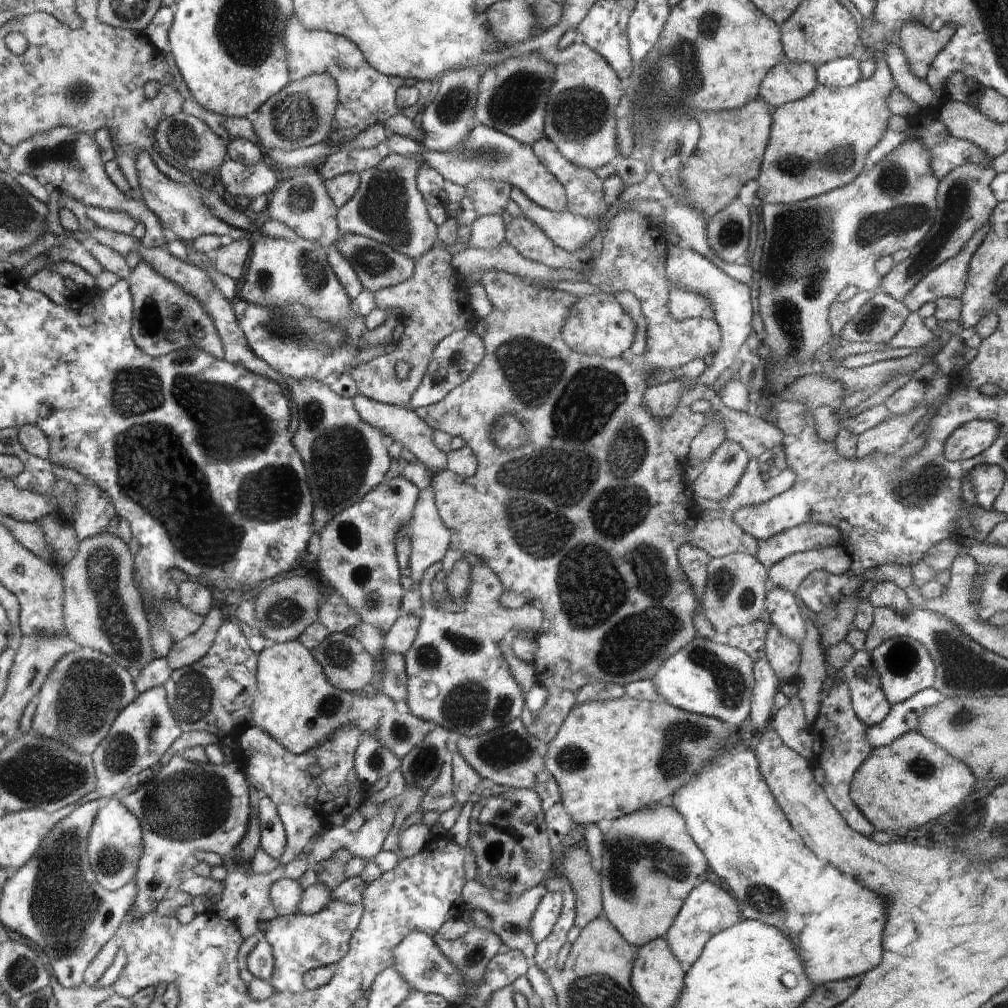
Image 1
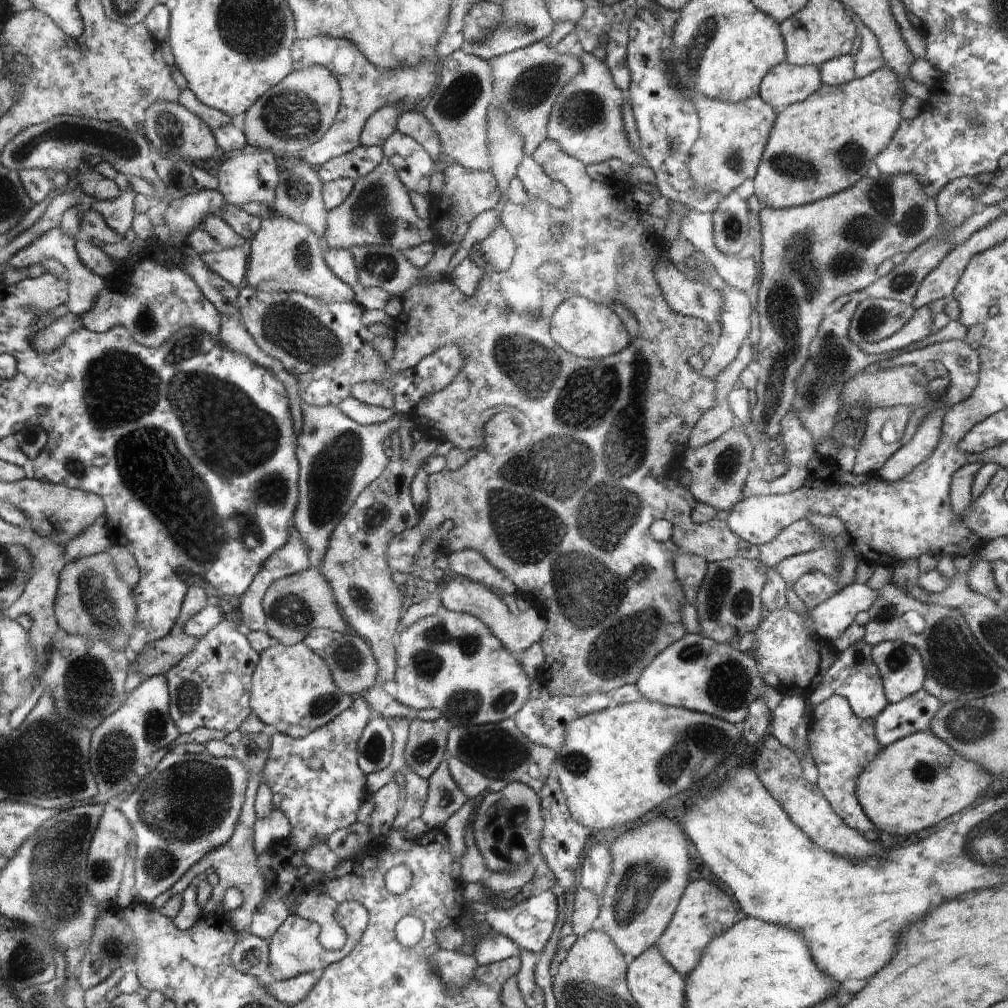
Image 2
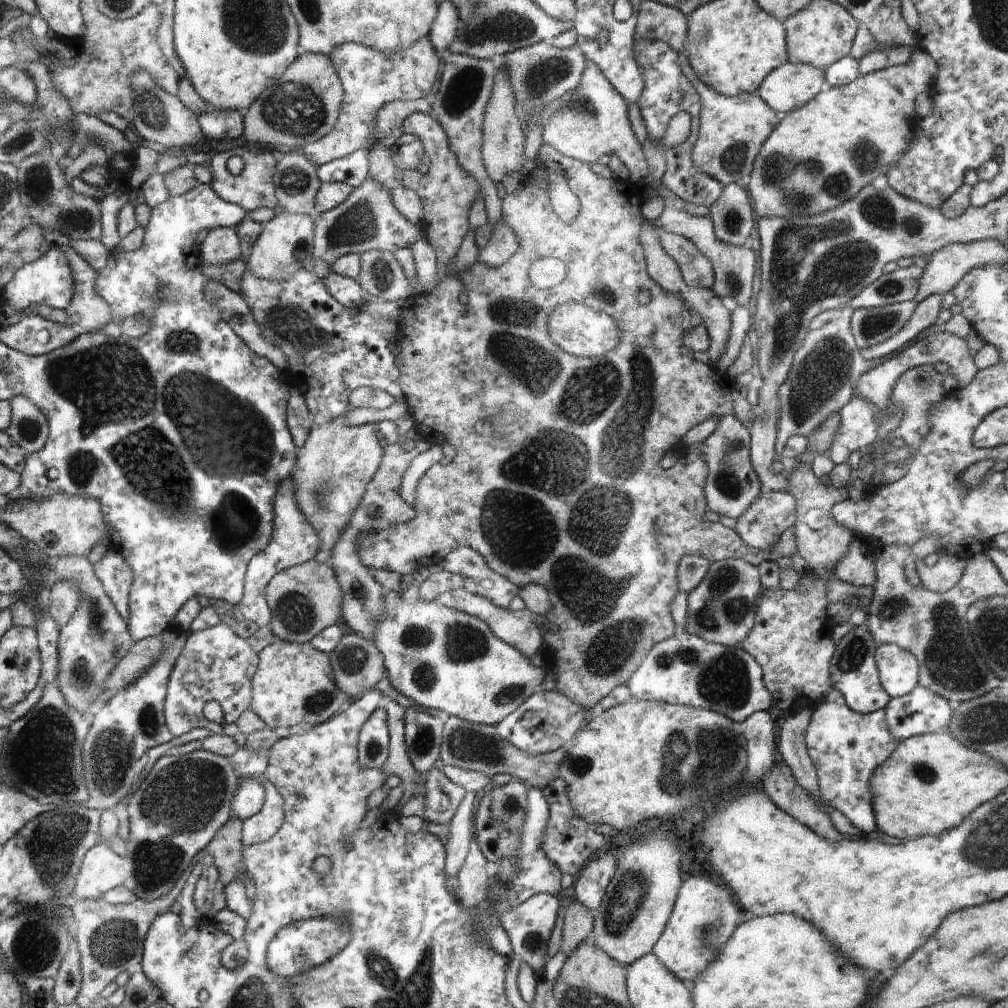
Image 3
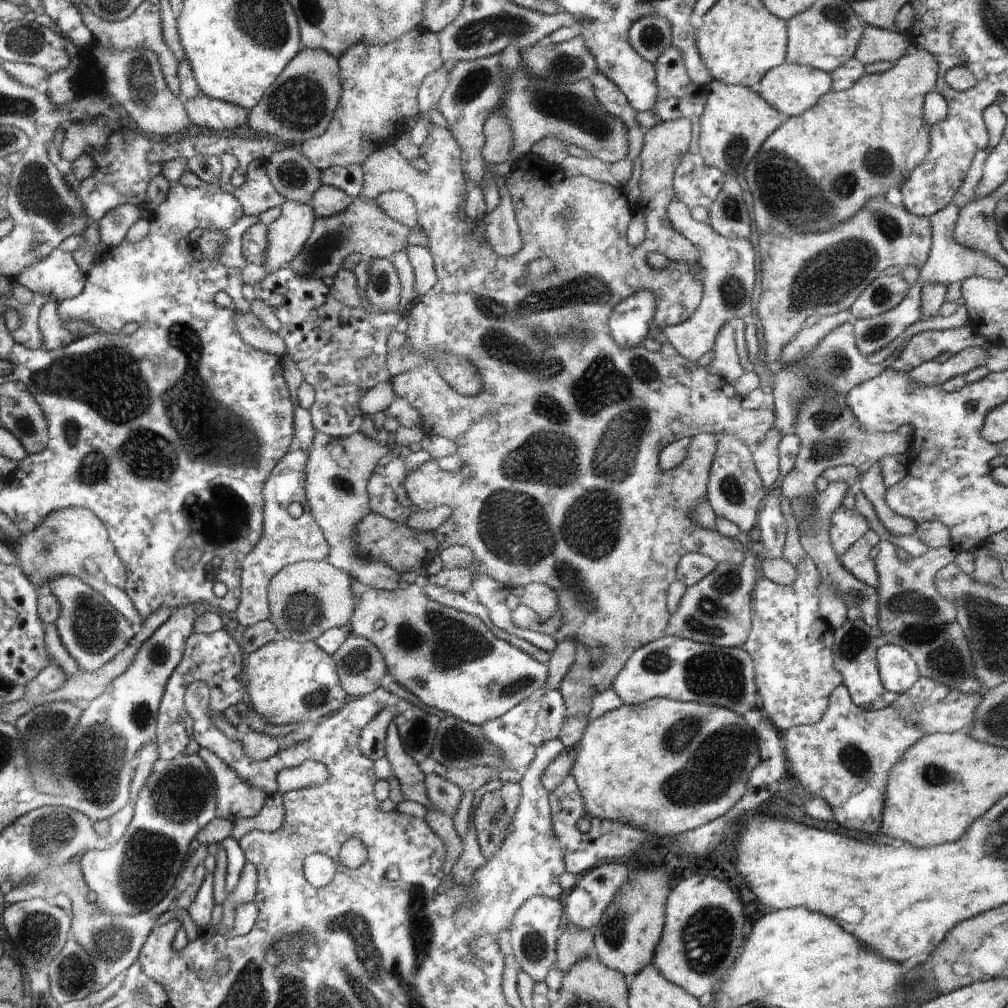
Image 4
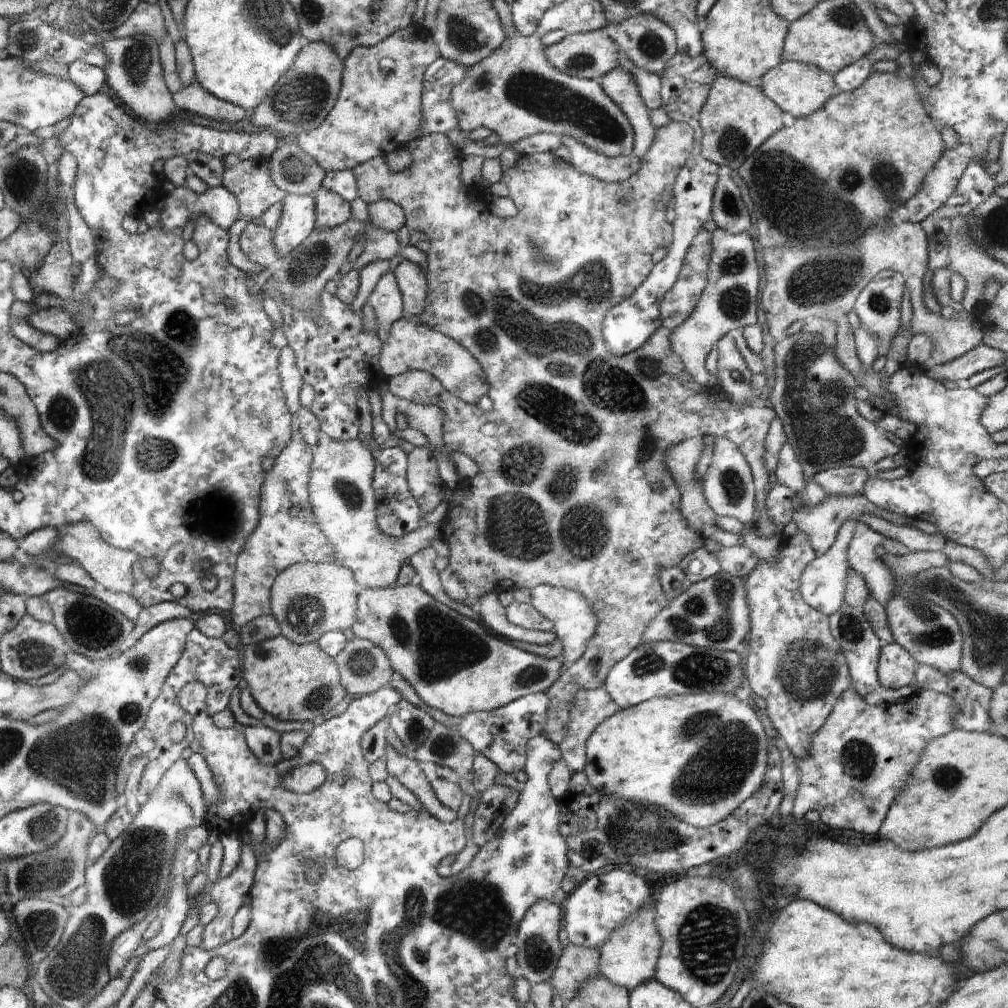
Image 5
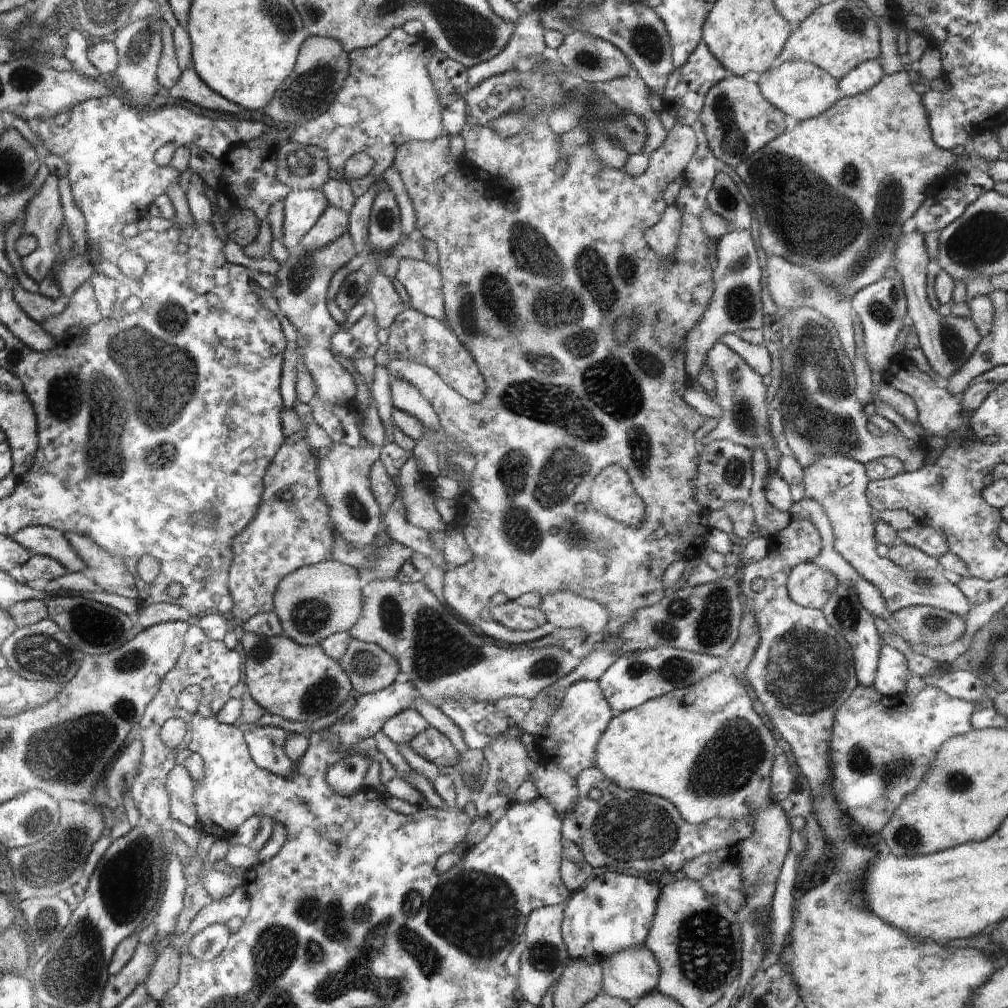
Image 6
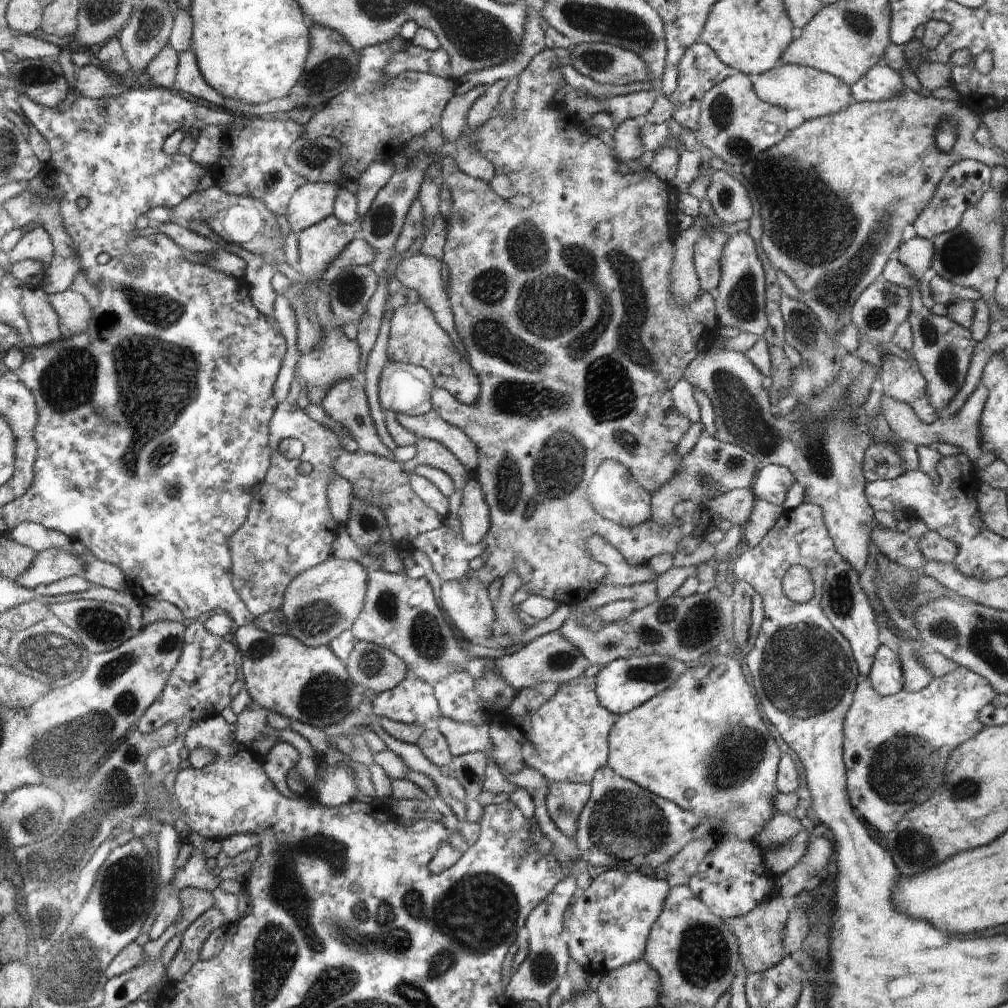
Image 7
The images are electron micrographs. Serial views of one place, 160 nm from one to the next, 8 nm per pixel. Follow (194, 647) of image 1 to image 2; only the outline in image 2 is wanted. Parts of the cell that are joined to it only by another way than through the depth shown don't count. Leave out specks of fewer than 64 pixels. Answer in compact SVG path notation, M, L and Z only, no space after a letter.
M173 631L168 636L156 641L154 646L147 648L144 654L138 655L135 661L138 661L138 669L146 676L165 675L173 666L182 660L196 645L197 638L187 635L182 631Z

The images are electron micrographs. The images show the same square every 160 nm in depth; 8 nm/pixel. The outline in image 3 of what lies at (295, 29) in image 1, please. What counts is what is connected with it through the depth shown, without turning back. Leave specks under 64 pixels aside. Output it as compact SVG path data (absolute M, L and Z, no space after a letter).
M428 39L417 40L408 49L391 55L350 41L334 48L329 57L336 64L337 73L342 74L342 82L346 82L346 110L342 110L342 122L338 122L338 130L334 130L334 134L327 134L302 147L301 151L308 158L313 158L318 166L348 157L360 149L370 149L373 122L378 110L392 101L411 101L428 96L436 84L440 64Z

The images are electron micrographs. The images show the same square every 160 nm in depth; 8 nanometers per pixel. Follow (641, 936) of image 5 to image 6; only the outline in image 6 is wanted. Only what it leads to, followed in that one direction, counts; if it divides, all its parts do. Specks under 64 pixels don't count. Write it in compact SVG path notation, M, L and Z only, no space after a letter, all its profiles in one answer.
M645 944L614 953L600 961L604 968L604 992L635 1005L657 988L660 965Z

